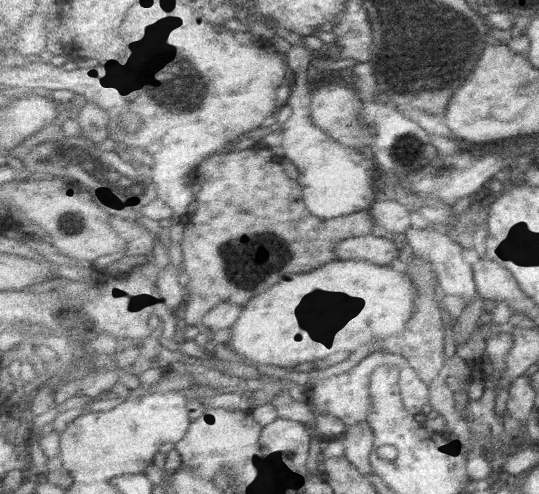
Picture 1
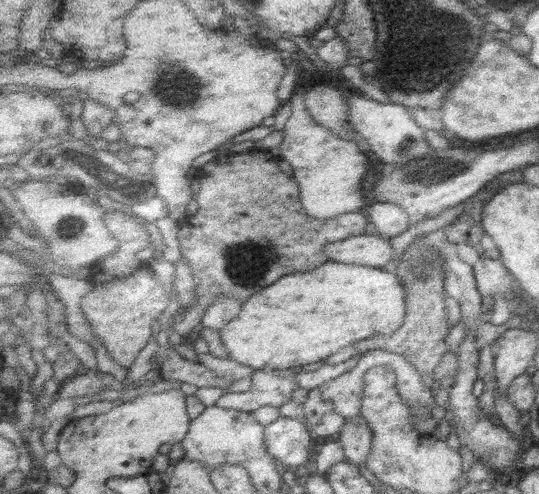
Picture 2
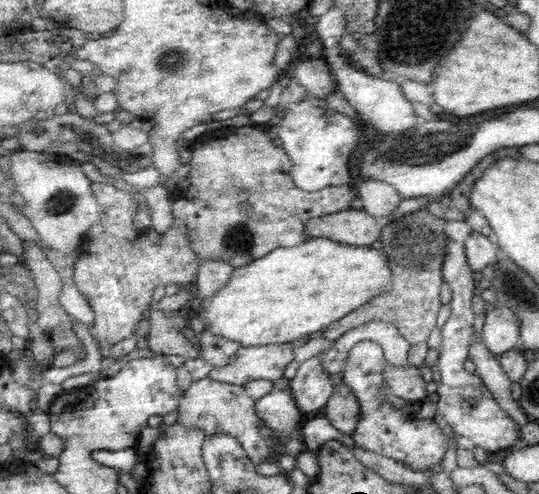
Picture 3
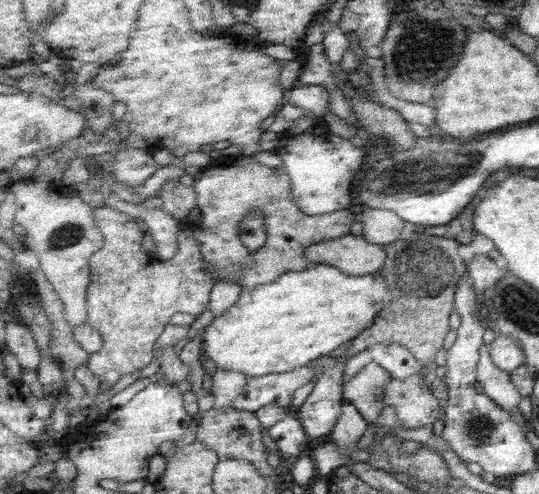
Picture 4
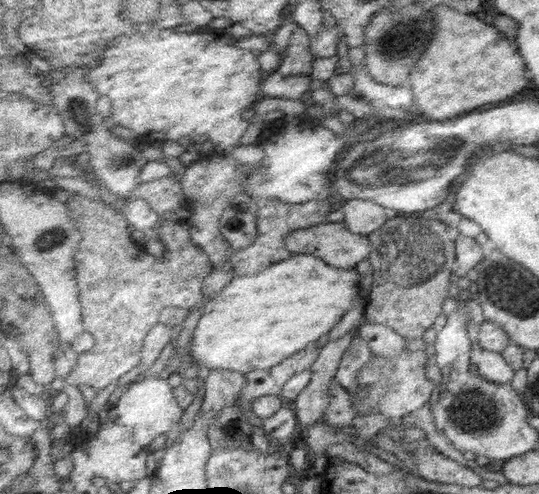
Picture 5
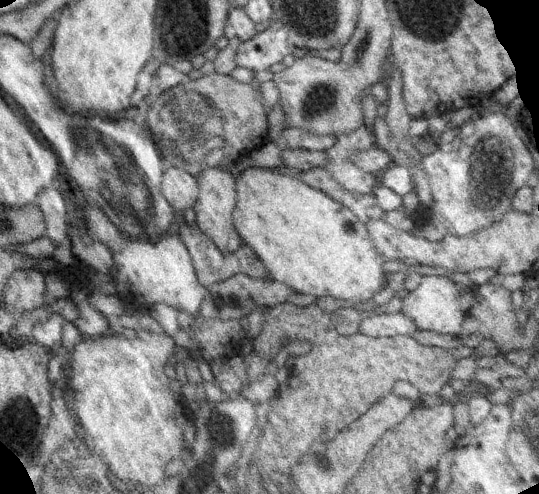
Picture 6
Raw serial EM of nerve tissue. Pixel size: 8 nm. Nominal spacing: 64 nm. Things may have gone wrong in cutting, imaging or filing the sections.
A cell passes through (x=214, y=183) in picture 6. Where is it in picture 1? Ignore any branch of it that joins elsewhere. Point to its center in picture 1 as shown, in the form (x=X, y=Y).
(x=383, y=252)

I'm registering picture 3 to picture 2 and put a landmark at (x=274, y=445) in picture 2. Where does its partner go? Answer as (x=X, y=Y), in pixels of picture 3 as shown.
(x=264, y=419)

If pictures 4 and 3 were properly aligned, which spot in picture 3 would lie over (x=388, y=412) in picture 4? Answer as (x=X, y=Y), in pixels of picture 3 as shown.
(x=378, y=387)

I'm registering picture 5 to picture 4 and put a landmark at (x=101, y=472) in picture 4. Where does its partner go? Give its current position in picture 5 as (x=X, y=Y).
(x=97, y=470)

